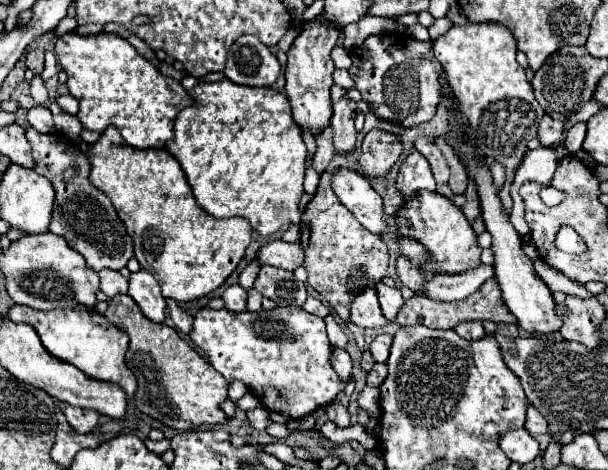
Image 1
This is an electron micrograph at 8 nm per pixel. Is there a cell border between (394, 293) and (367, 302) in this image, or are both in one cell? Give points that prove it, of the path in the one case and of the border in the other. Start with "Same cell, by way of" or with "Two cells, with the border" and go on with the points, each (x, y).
Two cells, with the border (376, 287), (378, 301), (383, 316), (385, 316), (385, 318), (387, 318), (387, 320), (390, 321)

